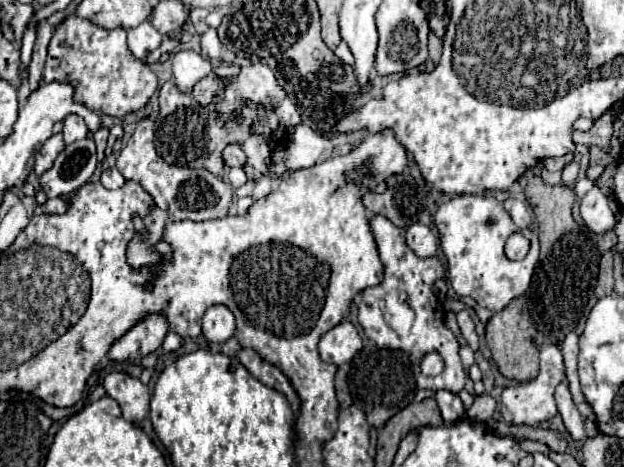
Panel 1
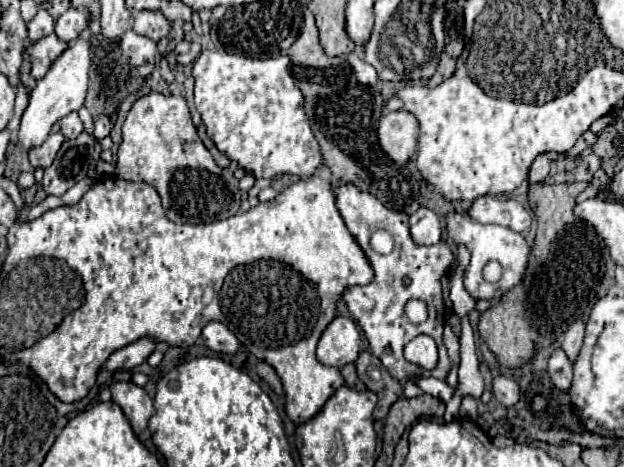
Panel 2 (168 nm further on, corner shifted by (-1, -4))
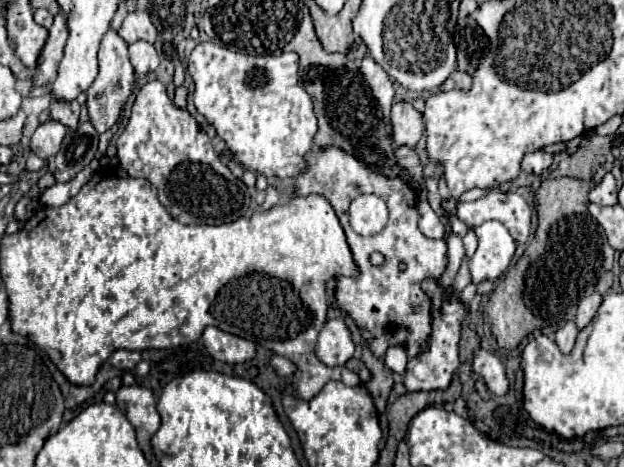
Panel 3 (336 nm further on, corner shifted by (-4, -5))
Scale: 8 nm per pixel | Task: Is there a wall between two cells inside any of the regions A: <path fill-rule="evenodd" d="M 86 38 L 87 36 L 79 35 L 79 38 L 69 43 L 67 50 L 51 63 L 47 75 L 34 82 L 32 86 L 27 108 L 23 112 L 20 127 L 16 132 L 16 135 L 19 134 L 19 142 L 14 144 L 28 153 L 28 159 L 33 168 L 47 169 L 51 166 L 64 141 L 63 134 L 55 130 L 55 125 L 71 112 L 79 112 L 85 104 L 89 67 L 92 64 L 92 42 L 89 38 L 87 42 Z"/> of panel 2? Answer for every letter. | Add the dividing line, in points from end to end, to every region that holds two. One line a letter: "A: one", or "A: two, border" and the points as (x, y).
A: two, border (54, 130), (39, 145), (27, 152)

